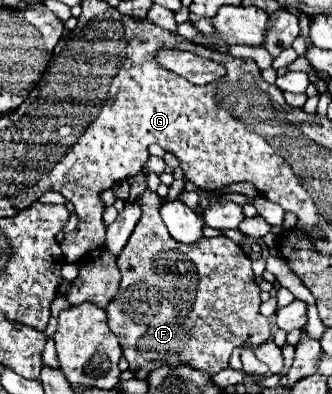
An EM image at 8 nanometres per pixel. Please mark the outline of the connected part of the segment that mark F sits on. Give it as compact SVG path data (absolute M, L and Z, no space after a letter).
M146 190L140 196L142 218L136 224L132 236L128 238L124 250L118 254L116 264L122 274L120 292L106 308L108 326L118 336L124 358L130 362L130 370L136 378L146 378L150 370L162 364L186 362L198 370L208 370L218 374L228 366L230 354L234 348L242 346L260 346L272 336L272 324L260 314L260 288L254 282L254 272L250 258L244 250L226 236L206 238L202 236L194 244L176 242L162 224L160 218L160 198Z

